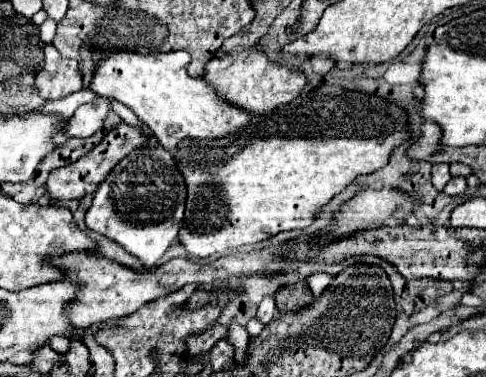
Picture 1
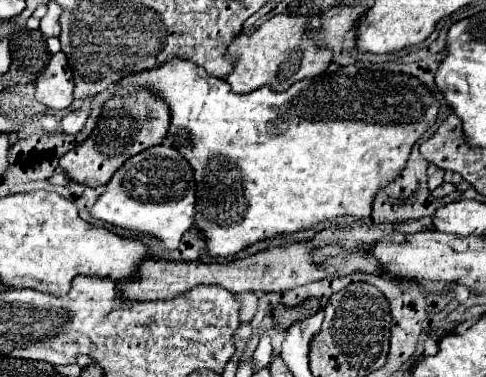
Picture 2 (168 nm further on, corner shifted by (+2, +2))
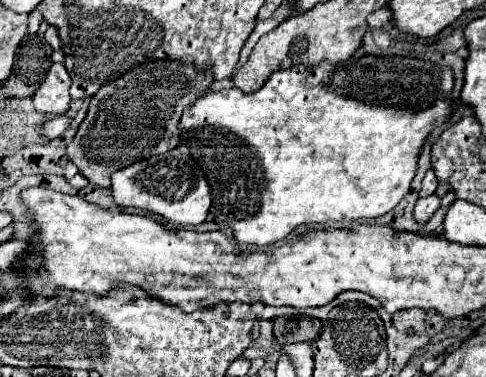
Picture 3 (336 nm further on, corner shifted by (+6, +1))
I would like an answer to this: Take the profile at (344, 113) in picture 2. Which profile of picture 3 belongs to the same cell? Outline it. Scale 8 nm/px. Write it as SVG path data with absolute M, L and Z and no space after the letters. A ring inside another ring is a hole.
M350 57L342 63L320 63L312 71L308 67L292 67L284 71L276 71L256 93L242 93L236 87L230 89L208 89L196 103L184 109L180 119L180 143L188 147L192 159L202 165L202 171L208 179L212 191L212 207L210 207L210 221L224 223L224 227L232 229L232 235L238 243L248 245L272 245L282 241L288 233L292 233L300 225L334 225L342 221L356 221L356 219L372 219L388 213L398 205L398 201L408 193L410 183L416 173L416 161L422 143L430 135L430 131L442 125L448 115L452 115L454 107L450 103L452 91L452 69L440 67L430 61L410 59L410 57Z

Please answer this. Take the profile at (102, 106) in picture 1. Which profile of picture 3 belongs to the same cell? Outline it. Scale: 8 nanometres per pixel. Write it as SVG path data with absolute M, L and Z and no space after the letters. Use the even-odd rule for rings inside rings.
M68 115L54 117L54 119L50 119L50 121L44 123L42 133L44 133L44 137L48 137L48 139L56 139L56 137L60 137L60 135L68 129L70 123L72 123L72 117L68 117Z

